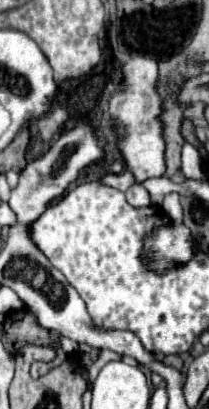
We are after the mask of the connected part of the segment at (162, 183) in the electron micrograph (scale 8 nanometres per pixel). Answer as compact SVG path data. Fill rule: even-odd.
M166 177L148 179L148 181L144 183L144 187L146 187L146 191L150 193L150 199L152 199L152 205L154 205L154 207L162 207L164 197L166 197L170 191L174 191L174 183L172 183L170 179L166 179Z

